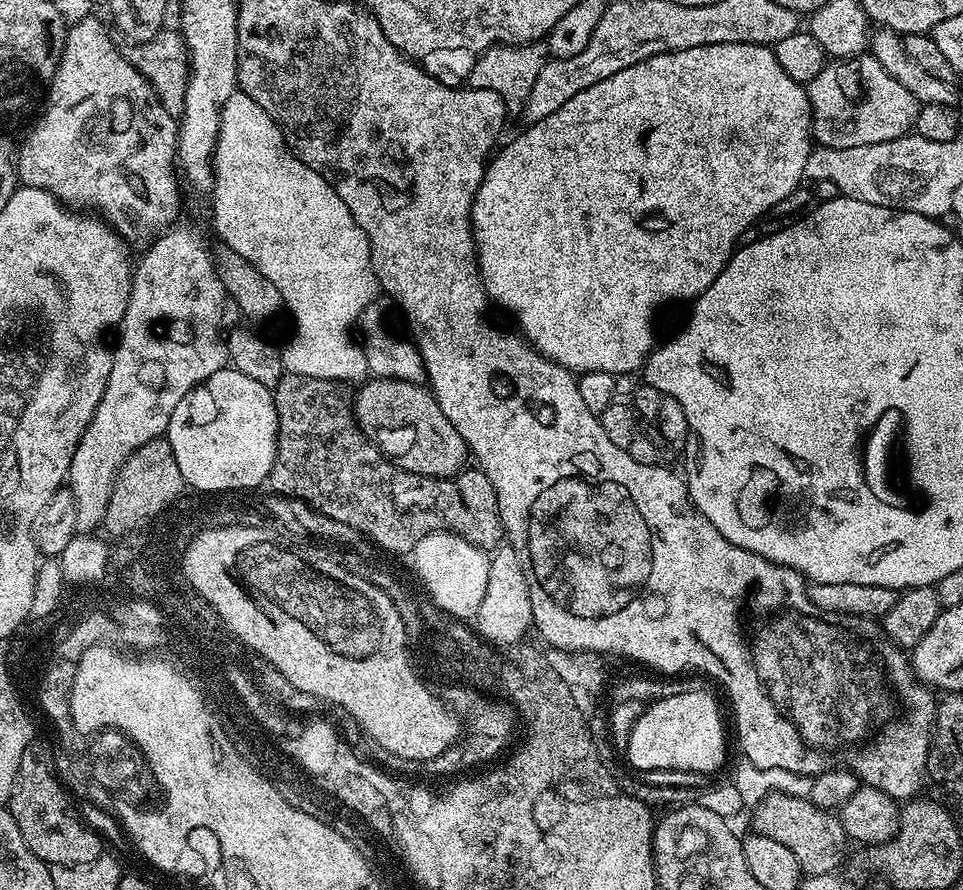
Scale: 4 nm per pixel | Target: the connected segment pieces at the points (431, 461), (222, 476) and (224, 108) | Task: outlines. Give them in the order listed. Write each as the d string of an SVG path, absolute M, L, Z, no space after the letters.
M368 378L357 388L356 423L365 434L370 433L376 447L399 468L423 476L457 476L465 471L470 460L468 443L454 430L454 422L442 414L442 406L424 384Z
M229 366L210 374L210 378L190 390L190 394L186 394L186 398L174 406L166 433L167 447L175 468L182 474L189 489L195 489L200 494L232 492L235 488L256 488L267 481L276 457L278 434L278 414L272 393L273 389L262 386L262 382L254 382L254 378L246 378L246 374Z
M239 90L230 94L230 98L226 98L226 102L220 108L220 129L216 139L216 152L212 155L212 178L214 187L210 193L210 199L212 199L212 212L216 215L217 234L224 239L223 243L227 247L242 254L242 258L250 261L275 286L280 292L283 307L286 312L288 308L289 314L292 315L292 324L296 329L293 330L288 345L280 348L280 357L284 363L285 373L290 376L341 382L363 381L366 376L364 349L354 339L354 329L357 327L360 316L364 313L365 306L377 299L381 287L379 280L376 279L376 272L372 268L372 247L368 241L368 235L364 233L362 226L358 226L358 222L354 218L354 214L350 214L346 202L342 202L336 185L324 175L323 171L317 170L305 160L301 160L289 148L288 142L284 138L284 132L274 122L274 118L270 118L270 114L266 114L266 110L262 110L262 106L258 106L258 102L254 102L254 98L250 98L250 94Z

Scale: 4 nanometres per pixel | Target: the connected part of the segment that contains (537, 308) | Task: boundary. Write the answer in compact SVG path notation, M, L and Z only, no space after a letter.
M707 44L706 46L688 48L685 52L663 52L657 56L651 56L634 66L626 66L626 70L618 70L618 74L610 74L610 78L602 78L598 82L594 82L594 86L574 94L574 98L570 98L570 102L566 102L566 106L554 110L554 114L542 118L536 124L528 124L525 129L525 132L518 133L504 149L501 147L489 159L484 170L484 177L472 203L472 235L476 242L475 254L480 266L480 279L484 281L484 290L488 294L489 301L493 305L501 304L520 323L521 330L519 329L519 331L522 333L523 339L531 344L536 351L542 353L545 358L553 360L555 364L560 364L564 368L569 368L573 374L604 371L614 377L623 372L636 372L643 369L644 361L648 359L654 347L652 319L655 318L656 311L663 304L672 304L675 300L689 299L688 301L691 301L693 298L701 296L712 285L714 278L718 278L720 271L728 265L728 260L738 244L736 239L751 224L753 227L760 217L766 214L766 210L770 210L770 206L782 202L782 198L786 198L791 192L797 191L801 187L800 180L805 179L806 158L814 147L812 107L808 101L808 89L805 85L794 82L794 78L790 78L790 74L786 74L786 70L782 70L782 66L778 66L775 51L767 44Z

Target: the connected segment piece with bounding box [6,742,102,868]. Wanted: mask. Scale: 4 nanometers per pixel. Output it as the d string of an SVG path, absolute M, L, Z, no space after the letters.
M33 742L26 746L22 762L18 762L18 774L9 794L6 807L12 813L26 846L38 854L49 866L72 868L76 864L89 864L102 855L100 836L92 828L84 825L82 817L76 813L70 797L64 793L56 768L52 765L52 752L44 744Z

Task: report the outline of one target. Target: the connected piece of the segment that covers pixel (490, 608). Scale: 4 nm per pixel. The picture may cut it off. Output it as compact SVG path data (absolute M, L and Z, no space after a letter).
M501 546L491 553L490 578L486 582L486 594L482 598L482 606L478 606L478 614L474 617L474 628L485 641L493 645L519 645L520 639L533 627L532 607L530 606L530 590L528 579L522 570L522 562L518 554L510 546Z

